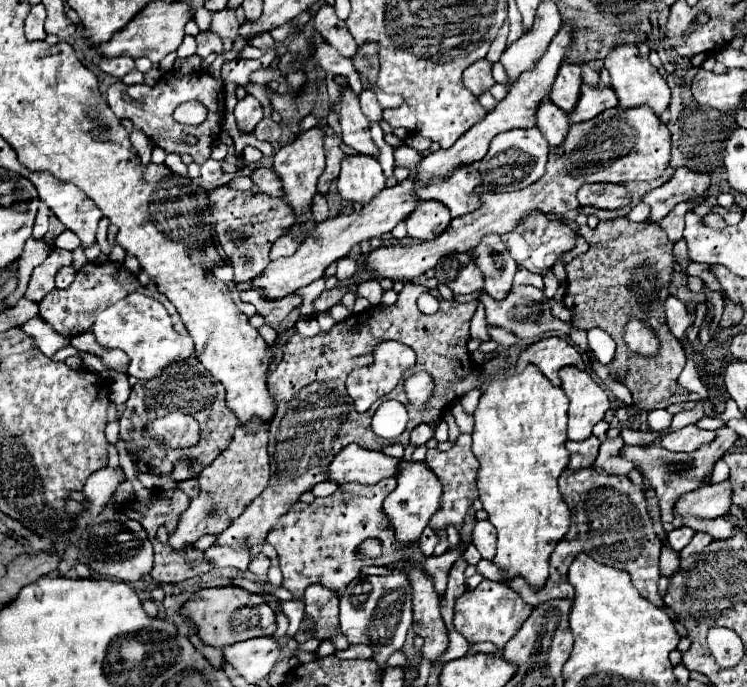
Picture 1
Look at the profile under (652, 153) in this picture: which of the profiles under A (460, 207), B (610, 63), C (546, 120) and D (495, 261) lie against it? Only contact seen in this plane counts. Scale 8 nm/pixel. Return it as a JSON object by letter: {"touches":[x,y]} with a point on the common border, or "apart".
{"A":{"touches":[473,211]},"B":{"touches":[639,107]},"C":{"touches":[564,138]},"D":{"touches":[483,237]}}

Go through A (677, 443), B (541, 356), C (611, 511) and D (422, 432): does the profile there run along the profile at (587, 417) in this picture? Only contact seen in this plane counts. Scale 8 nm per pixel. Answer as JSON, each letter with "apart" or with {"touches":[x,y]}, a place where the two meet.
{"A":"apart","B":{"touches":[566,366]},"C":"apart","D":"apart"}

